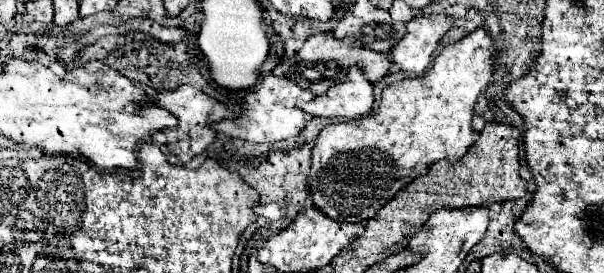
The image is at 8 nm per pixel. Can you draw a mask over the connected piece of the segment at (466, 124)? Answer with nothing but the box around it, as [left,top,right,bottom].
[306,28,496,222]

